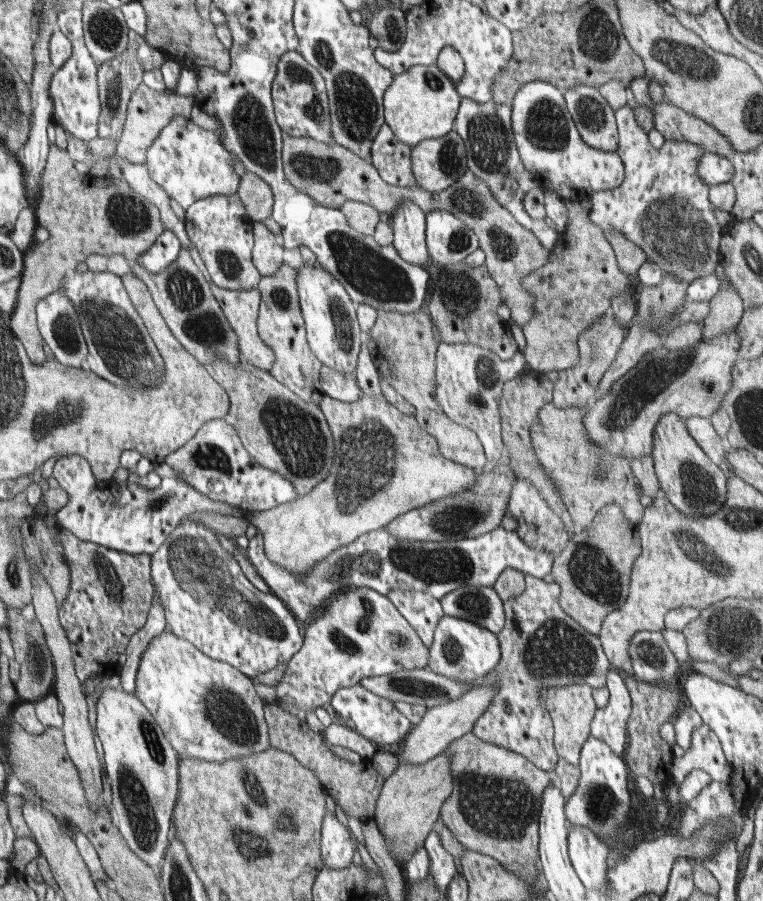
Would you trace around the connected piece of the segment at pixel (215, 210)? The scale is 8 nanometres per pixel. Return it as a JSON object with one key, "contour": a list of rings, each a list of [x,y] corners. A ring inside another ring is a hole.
{"contour":[[[217,194],[202,198],[185,210],[185,226],[189,240],[209,273],[211,282],[228,290],[252,290],[258,287],[261,275],[252,262],[253,224],[246,214],[239,195]]]}

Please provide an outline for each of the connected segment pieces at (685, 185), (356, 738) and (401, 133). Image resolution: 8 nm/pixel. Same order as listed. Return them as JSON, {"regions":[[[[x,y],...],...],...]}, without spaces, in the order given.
{"regions":[[[[628,105],[615,110],[615,119],[617,153],[625,166],[625,177],[620,186],[592,195],[590,221],[602,229],[606,238],[612,229],[622,233],[663,273],[672,273],[686,284],[715,273],[723,250],[724,228],[718,224],[708,200],[710,186],[698,174],[699,160],[707,150],[682,141],[665,141],[660,148],[654,148],[647,130],[639,125],[635,112]]],[[[340,724],[326,727],[324,735],[328,744],[348,748],[360,754],[360,757],[364,759],[371,760],[377,753],[377,747],[374,743],[360,733]]],[[[436,64],[411,66],[402,74],[395,75],[384,93],[385,123],[400,142],[414,147],[419,142],[440,138],[453,130],[461,99],[455,83]]]]}

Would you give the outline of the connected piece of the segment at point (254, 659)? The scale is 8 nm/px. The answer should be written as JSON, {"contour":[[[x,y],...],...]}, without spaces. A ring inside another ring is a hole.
{"contour":[[[183,518],[181,523],[165,538],[165,541],[158,547],[158,550],[154,554],[151,554],[151,580],[153,580],[155,592],[157,592],[157,596],[159,596],[163,604],[165,619],[170,624],[172,633],[178,638],[184,638],[190,641],[198,650],[201,650],[210,658],[228,663],[230,666],[237,668],[250,679],[257,678],[261,674],[272,670],[272,667],[278,666],[281,662],[287,662],[303,645],[303,625],[295,619],[291,610],[276,595],[272,594],[272,592],[262,592],[246,579],[236,559],[222,547],[214,531],[197,521]]]}

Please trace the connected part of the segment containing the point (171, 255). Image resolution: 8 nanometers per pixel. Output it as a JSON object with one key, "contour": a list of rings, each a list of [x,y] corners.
{"contour":[[[165,228],[156,242],[148,251],[142,253],[137,261],[148,273],[158,274],[176,261],[180,254],[180,246],[180,239],[174,231]]]}

